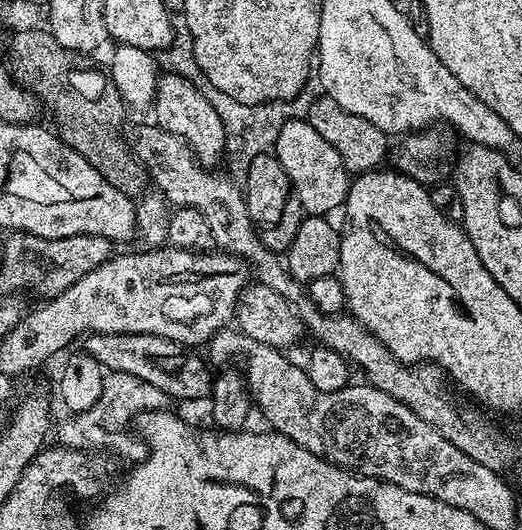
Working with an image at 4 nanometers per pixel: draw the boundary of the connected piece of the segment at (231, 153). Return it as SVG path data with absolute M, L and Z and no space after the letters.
M189 71L184 76L216 108L217 115L221 117L226 131L227 147L225 151L228 155L228 161L226 162L226 165L228 165L225 165L225 167L228 177L238 189L245 187L246 176L249 173L249 166L253 159L257 155L268 153L274 148L277 135L280 134L284 123L293 120L304 120L307 116L307 111L287 111L287 107L291 107L291 100L267 102L266 105L239 104L235 99L230 99L229 95L225 95L223 91L217 91L217 87L209 82L203 71L197 74Z

